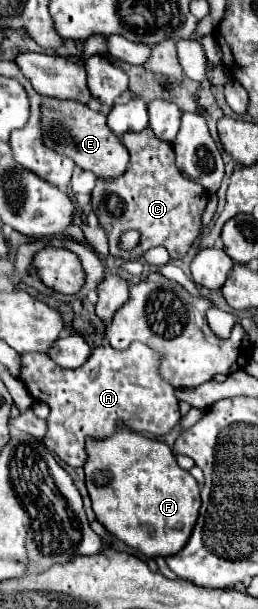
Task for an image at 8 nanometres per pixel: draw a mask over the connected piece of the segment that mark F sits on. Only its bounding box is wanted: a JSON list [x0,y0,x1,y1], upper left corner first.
[86,426,200,558]

